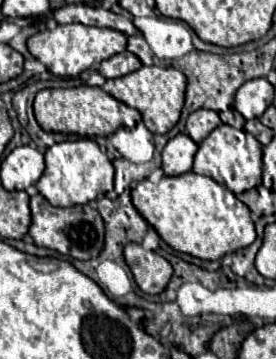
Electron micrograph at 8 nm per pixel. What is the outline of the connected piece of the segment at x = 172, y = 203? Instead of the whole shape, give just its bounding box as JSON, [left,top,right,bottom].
[132,172,256,260]

